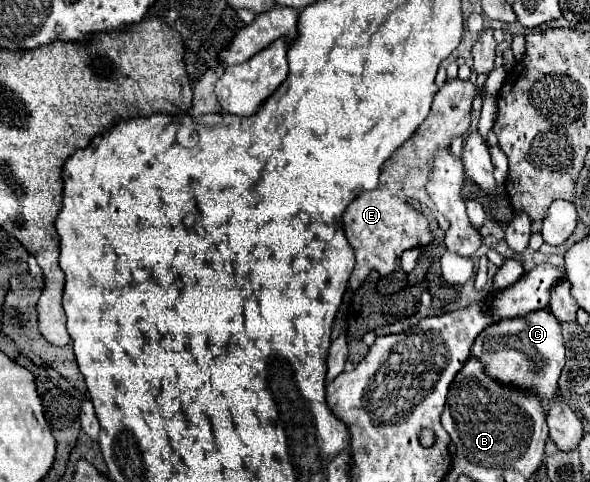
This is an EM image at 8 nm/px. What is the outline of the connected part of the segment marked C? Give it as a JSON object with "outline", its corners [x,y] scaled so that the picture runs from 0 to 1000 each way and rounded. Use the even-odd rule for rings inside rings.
{"outline":[[[931,641],[893,649],[890,658],[849,662],[815,687],[815,699],[802,712],[802,741],[822,757],[829,782],[842,782],[849,799],[869,799],[869,807],[903,807],[917,832],[934,832],[944,815],[944,790],[958,757],[958,716],[951,695],[951,670]]]}

